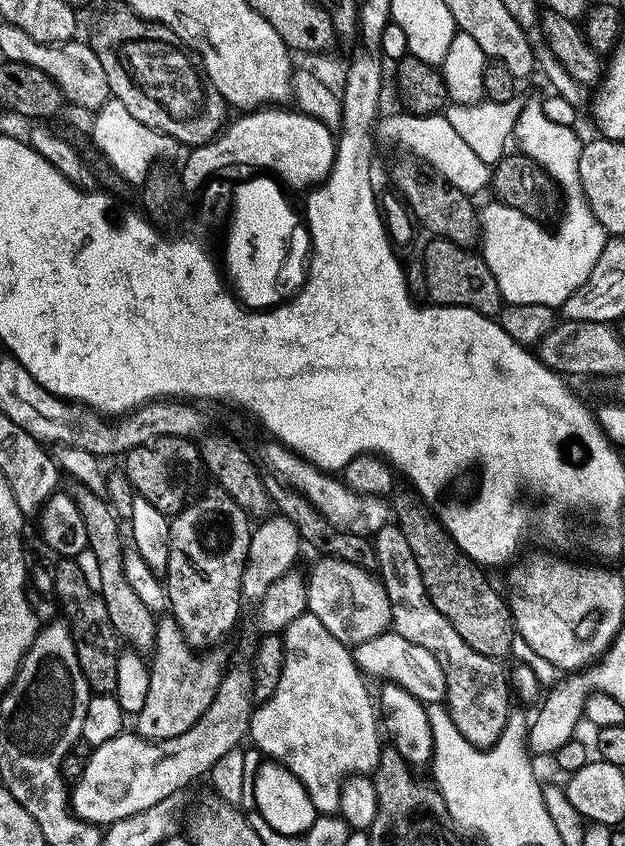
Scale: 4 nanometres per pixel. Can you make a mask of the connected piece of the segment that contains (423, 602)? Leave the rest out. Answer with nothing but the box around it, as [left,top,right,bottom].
[374,522,510,748]

